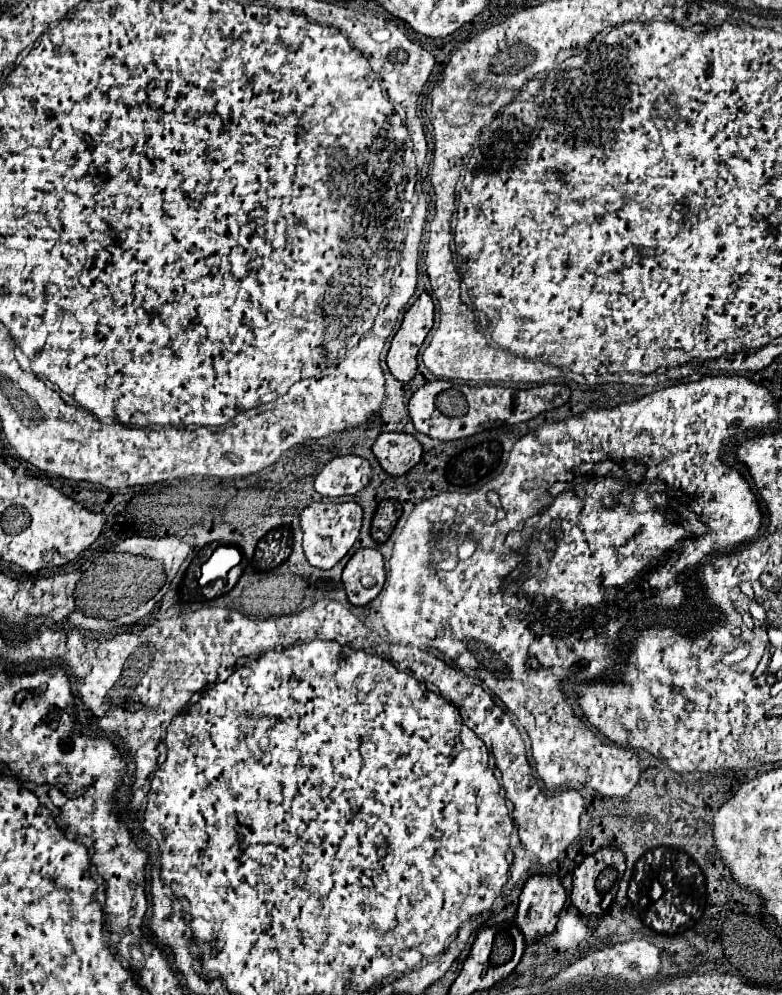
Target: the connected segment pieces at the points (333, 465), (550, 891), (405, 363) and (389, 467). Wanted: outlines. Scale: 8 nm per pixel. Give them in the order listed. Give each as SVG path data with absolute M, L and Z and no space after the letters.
M357 455L335 457L315 477L315 491L323 497L343 497L363 491L371 481L371 465Z
M557 875L529 877L519 895L515 927L521 929L527 941L535 941L547 933L553 933L565 899L567 895Z
M429 293L405 311L403 323L391 341L387 353L387 367L397 381L411 381L417 373L417 353L433 325L433 301Z
M381 433L373 445L373 453L379 465L393 477L405 475L413 469L421 457L423 447L421 443L407 433Z

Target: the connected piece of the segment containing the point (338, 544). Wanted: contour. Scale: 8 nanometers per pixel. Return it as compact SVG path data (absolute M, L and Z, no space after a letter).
M313 503L301 513L301 529L303 529L303 549L305 557L313 567L331 569L337 561L341 561L353 543L359 537L363 521L363 509L357 503Z

